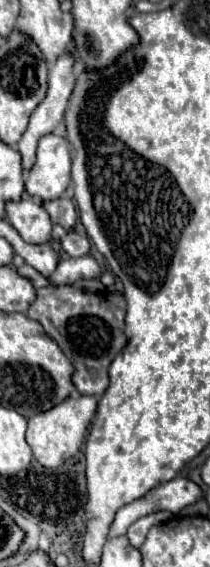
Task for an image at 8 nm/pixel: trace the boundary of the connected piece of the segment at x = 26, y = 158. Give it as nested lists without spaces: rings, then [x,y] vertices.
[[[65,53],[49,67],[47,95],[33,111],[29,125],[27,125],[27,131],[23,133],[21,141],[17,143],[17,149],[23,155],[23,169],[25,171],[35,163],[37,141],[47,133],[53,133],[55,127],[63,121],[69,95],[73,93],[73,87],[75,87],[73,65],[75,65],[73,55]]]

